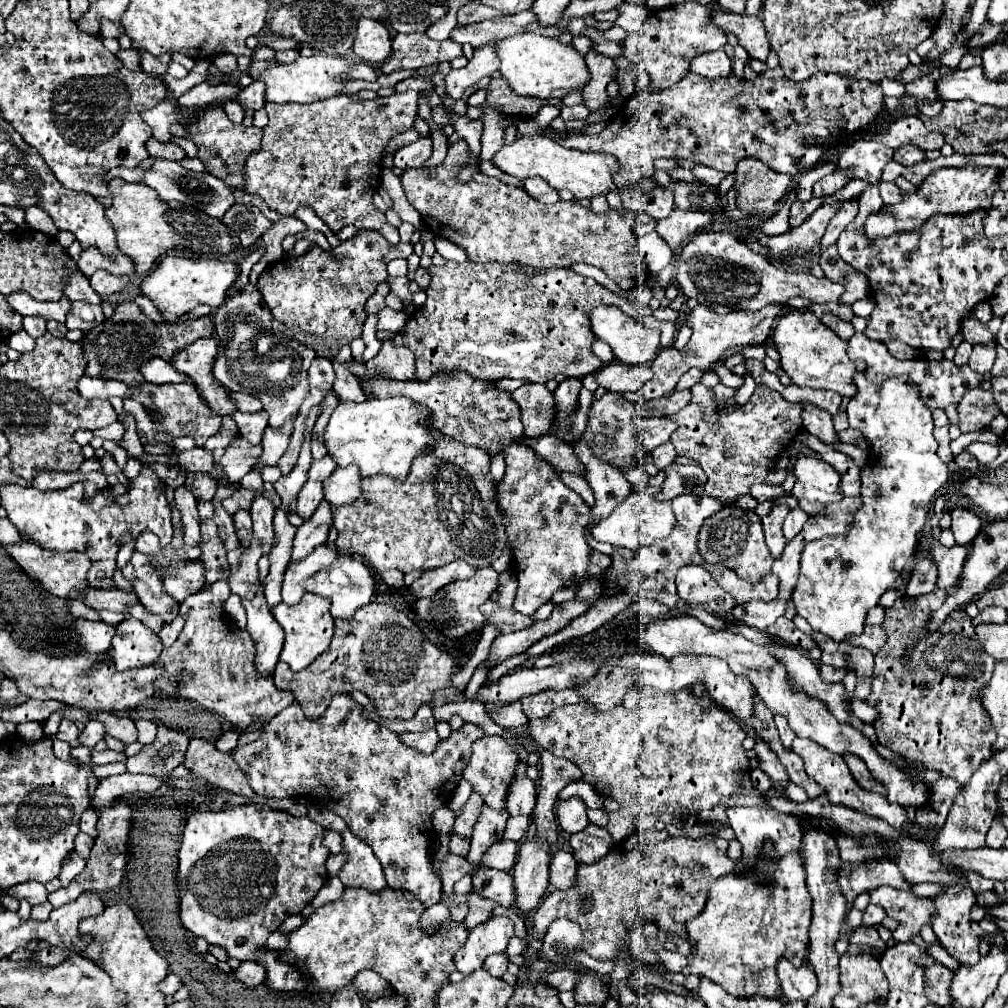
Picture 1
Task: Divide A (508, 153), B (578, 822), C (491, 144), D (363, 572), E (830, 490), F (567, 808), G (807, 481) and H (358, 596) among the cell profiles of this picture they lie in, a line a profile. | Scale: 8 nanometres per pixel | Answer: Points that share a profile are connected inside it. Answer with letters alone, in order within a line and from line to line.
A
B F
C
D H
E G

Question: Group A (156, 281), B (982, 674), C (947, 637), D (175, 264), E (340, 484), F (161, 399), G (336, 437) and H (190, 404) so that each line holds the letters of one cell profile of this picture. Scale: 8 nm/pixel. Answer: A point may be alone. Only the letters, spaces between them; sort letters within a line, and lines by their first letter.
A D
B C
E
F H
G

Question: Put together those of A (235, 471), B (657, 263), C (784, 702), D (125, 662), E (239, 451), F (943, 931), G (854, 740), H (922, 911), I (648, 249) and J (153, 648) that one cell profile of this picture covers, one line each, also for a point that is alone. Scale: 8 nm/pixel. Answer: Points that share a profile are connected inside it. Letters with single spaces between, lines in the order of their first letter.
A E
B I
C G
D J
F
H

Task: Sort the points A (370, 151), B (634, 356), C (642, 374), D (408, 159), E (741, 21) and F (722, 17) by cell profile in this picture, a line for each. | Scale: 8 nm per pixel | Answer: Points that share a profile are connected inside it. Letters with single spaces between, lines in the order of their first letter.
A
B
C
D
E F

